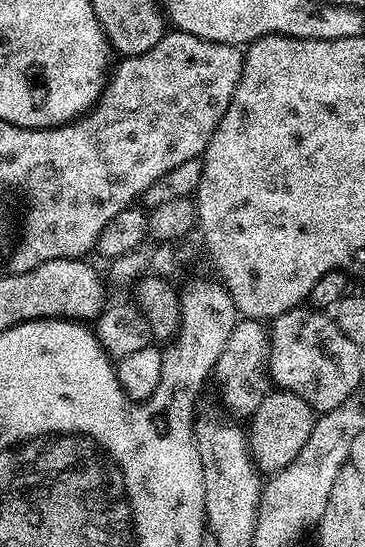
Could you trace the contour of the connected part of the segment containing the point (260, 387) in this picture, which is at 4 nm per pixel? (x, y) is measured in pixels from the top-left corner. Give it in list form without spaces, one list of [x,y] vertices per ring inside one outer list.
[[[244,318],[237,321],[234,332],[230,332],[230,340],[226,340],[226,348],[222,348],[222,356],[218,356],[215,381],[220,381],[225,402],[244,416],[251,416],[270,393],[268,357],[271,352],[272,335],[269,327],[263,321]]]

